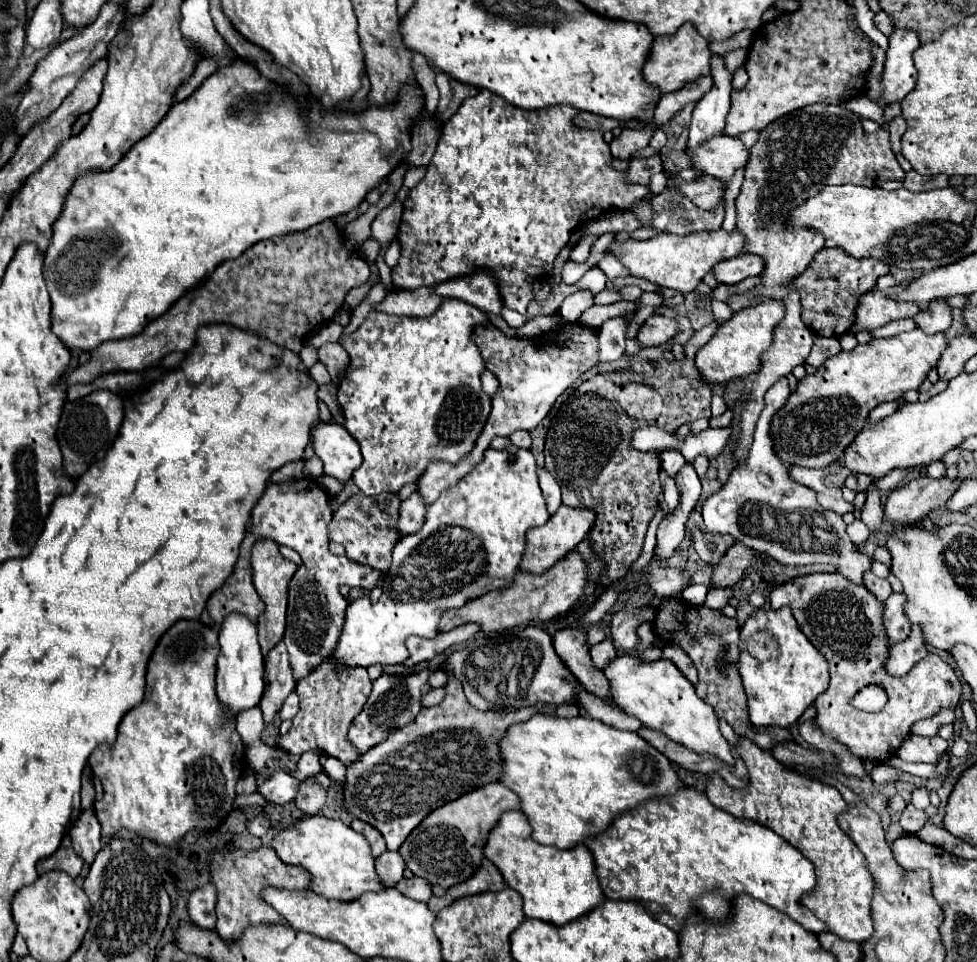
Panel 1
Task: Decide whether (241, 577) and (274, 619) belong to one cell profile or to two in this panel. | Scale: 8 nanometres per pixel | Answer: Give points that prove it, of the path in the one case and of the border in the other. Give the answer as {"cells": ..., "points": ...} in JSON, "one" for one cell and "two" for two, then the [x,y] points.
{"cells":"two","points":[[256,622],[258,616],[265,610],[265,604],[262,602],[261,597],[259,597],[252,580],[251,557],[253,545],[258,541],[258,538]]}

